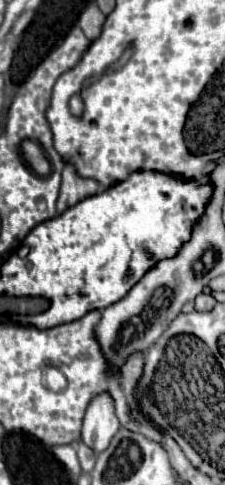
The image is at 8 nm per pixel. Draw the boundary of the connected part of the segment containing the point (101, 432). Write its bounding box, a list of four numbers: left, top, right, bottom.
[82,392,120,452]

